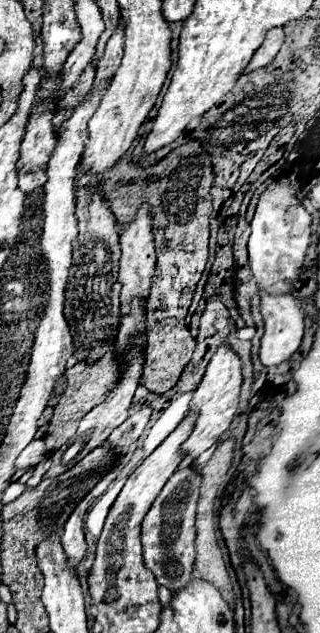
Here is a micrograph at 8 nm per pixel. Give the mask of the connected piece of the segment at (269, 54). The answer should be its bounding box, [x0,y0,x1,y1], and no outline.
[246,27,284,73]

